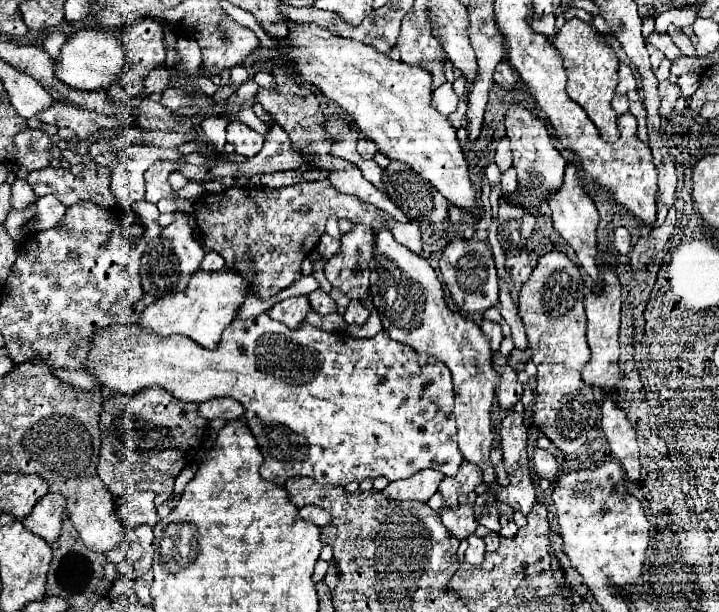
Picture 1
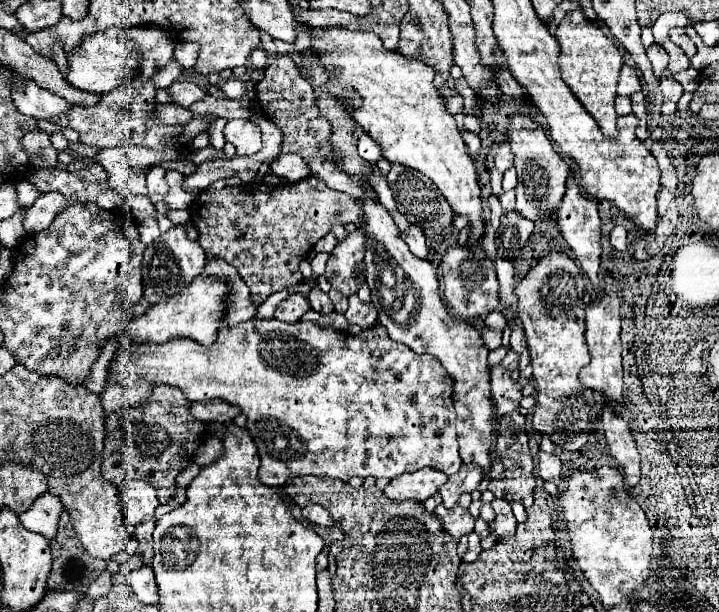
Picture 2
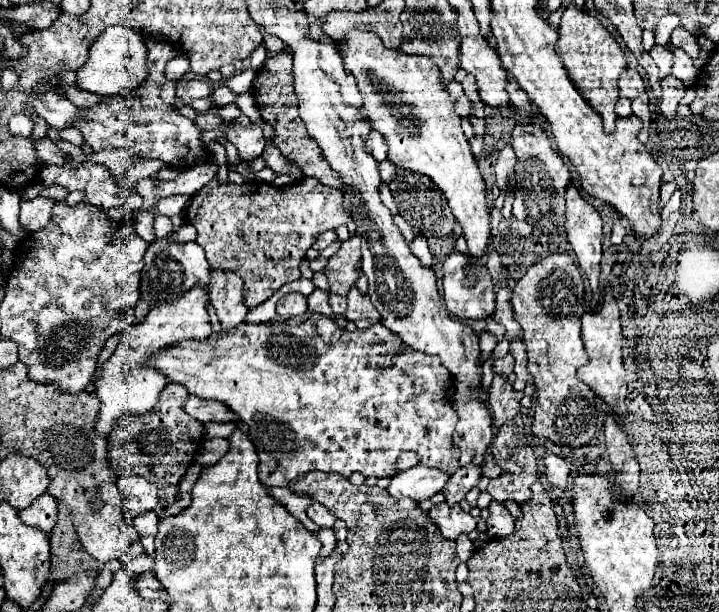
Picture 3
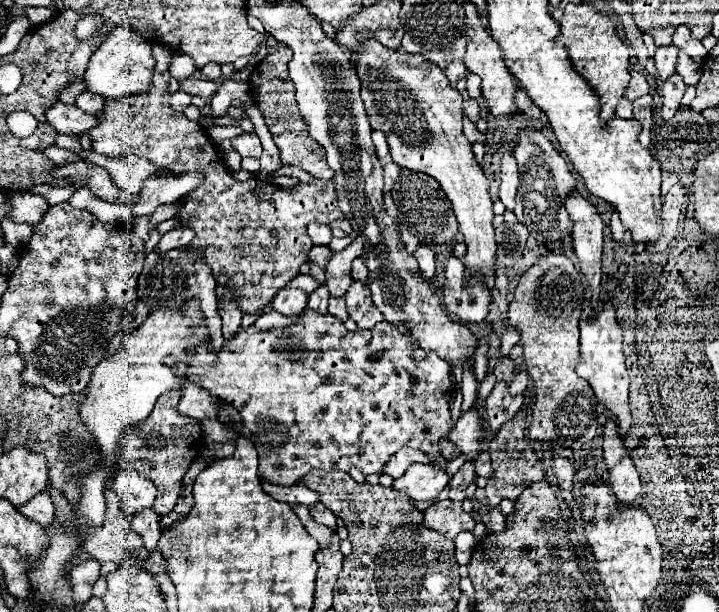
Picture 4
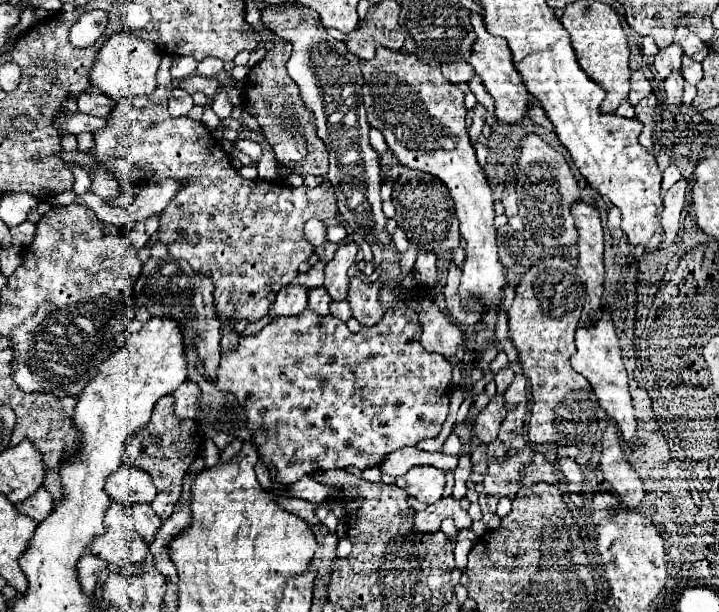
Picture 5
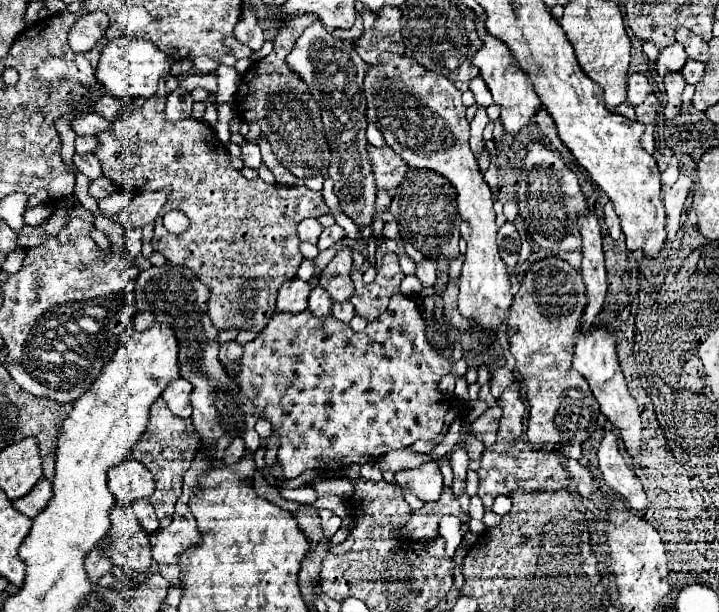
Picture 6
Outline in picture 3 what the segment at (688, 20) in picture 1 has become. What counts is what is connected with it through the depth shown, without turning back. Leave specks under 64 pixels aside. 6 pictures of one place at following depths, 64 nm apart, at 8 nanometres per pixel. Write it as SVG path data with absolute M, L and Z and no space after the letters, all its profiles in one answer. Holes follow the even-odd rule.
M664 16L656 30L654 30L654 36L656 36L656 44L662 44L662 46L668 46L670 44L670 34L676 26L680 26L680 16Z

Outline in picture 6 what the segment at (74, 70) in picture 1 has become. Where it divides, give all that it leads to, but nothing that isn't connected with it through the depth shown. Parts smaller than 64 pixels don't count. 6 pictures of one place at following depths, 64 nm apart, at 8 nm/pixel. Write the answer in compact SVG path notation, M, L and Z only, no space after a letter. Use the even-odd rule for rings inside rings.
M118 36L110 40L102 54L96 68L96 80L116 98L130 100L130 98L152 98L156 94L158 80L170 76L172 60L162 54L152 42L134 38L134 36Z

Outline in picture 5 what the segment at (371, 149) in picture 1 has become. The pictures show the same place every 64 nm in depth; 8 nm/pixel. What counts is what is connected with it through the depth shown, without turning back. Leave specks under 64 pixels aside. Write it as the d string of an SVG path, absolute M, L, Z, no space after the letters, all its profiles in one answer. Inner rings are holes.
M370 128L370 144L372 144L372 148L374 148L376 152L386 152L386 150L388 150L382 132L376 130L376 128Z

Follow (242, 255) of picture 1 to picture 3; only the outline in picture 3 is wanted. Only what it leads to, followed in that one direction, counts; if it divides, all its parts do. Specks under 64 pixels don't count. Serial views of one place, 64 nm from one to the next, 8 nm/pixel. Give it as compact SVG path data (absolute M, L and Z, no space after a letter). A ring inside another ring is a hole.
M304 178L284 188L262 182L220 184L218 180L212 180L208 182L208 186L204 186L204 190L196 192L190 198L190 204L184 214L186 222L198 230L196 244L206 250L206 260L210 262L210 266L220 266L222 270L236 270L236 274L240 274L240 278L244 280L244 296L248 308L256 308L258 304L268 300L286 282L298 280L298 266L306 258L306 250L314 244L314 240L322 232L336 230L340 224L348 224L352 220L352 214L344 208L344 194L336 188L324 186L316 178ZM422 234L414 236L414 240L412 240L410 248L412 248L412 254L424 262L424 266L428 266L428 268L432 266L432 254L430 254L428 244L426 244L426 238L424 238Z

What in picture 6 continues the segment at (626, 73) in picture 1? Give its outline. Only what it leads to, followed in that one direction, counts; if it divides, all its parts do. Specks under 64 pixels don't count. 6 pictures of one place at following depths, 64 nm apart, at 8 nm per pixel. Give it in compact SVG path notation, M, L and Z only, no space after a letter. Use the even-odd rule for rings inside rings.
M632 74L628 78L628 102L632 106L642 104L650 92L652 92L652 86L644 74Z

